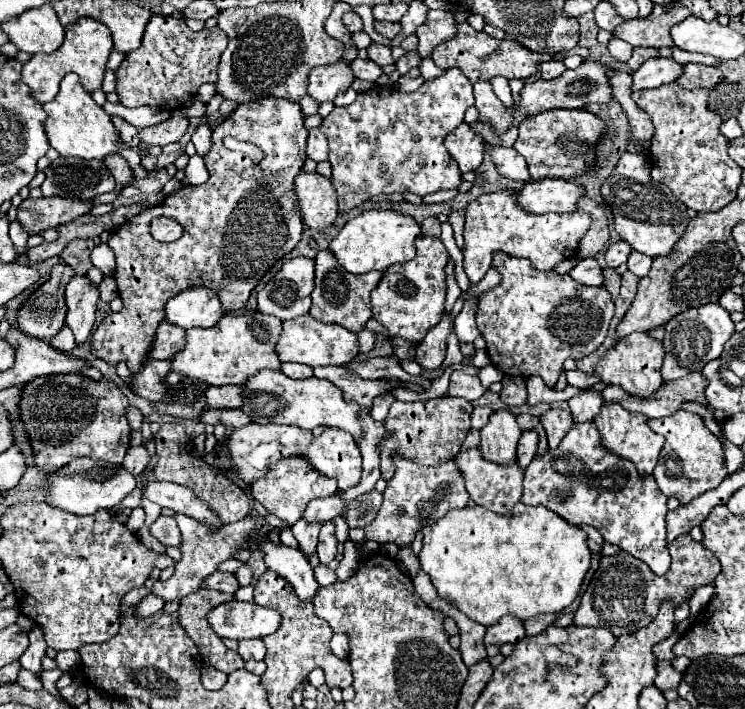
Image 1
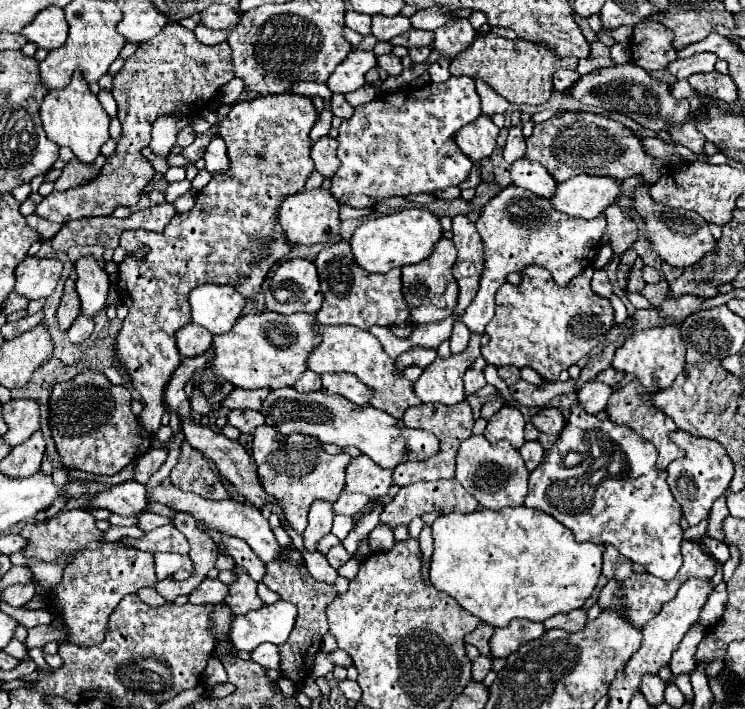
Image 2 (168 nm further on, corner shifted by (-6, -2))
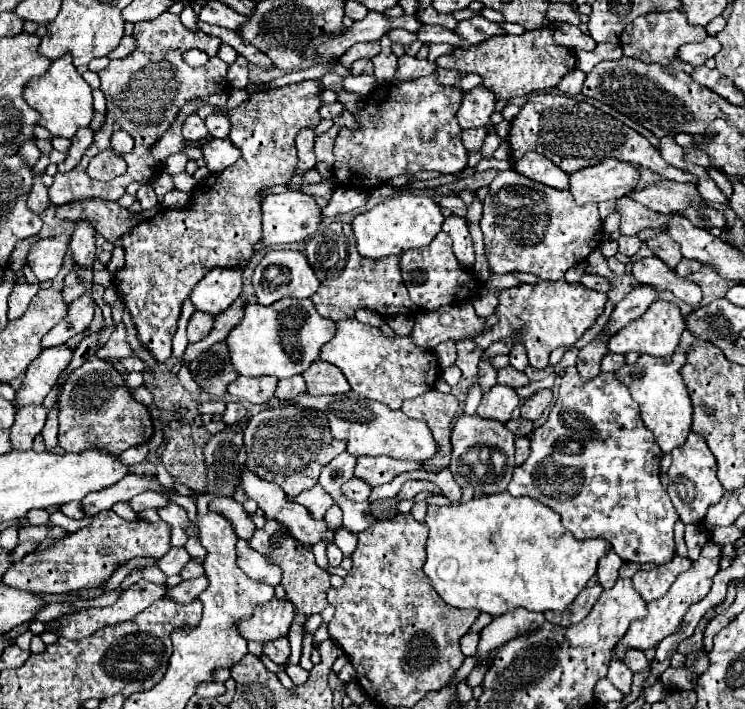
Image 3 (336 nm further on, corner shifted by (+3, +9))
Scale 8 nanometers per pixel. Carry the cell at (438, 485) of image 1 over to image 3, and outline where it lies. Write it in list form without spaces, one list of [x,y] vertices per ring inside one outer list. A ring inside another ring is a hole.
[[[407,480],[399,492],[399,500],[409,500],[409,498],[415,498],[421,490],[433,490],[433,492],[439,492],[439,488],[433,484],[433,482],[427,482],[427,480]]]

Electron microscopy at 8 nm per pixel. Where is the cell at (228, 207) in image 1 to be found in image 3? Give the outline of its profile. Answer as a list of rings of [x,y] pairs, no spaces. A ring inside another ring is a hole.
[[[305,80],[299,84],[275,88],[263,94],[253,94],[239,108],[229,110],[231,118],[231,134],[229,140],[241,150],[241,158],[225,168],[219,174],[211,174],[197,184],[191,196],[189,208],[161,208],[153,218],[141,222],[131,228],[131,232],[121,236],[125,250],[125,268],[115,274],[115,286],[119,298],[125,302],[127,310],[133,316],[133,322],[139,332],[139,340],[149,352],[159,360],[167,360],[171,356],[171,340],[177,330],[177,320],[181,314],[183,300],[191,294],[195,284],[213,268],[237,268],[239,262],[253,258],[255,244],[261,238],[261,196],[259,192],[269,186],[287,184],[295,174],[297,166],[297,148],[295,138],[303,128],[315,128],[321,122],[319,108],[323,84],[319,80]]]

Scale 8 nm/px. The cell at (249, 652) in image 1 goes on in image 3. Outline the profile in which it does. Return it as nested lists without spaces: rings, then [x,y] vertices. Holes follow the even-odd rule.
[[[279,638],[273,642],[265,642],[265,650],[263,650],[275,664],[285,666],[289,662],[291,656],[291,648],[289,648],[289,640],[287,638]]]

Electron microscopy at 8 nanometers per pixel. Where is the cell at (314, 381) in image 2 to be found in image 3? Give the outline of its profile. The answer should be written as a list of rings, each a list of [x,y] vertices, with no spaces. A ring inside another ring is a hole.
[[[293,376],[293,378],[287,378],[287,380],[279,380],[277,390],[275,390],[275,398],[281,400],[281,402],[291,402],[293,398],[297,398],[303,392],[305,392],[303,376]]]

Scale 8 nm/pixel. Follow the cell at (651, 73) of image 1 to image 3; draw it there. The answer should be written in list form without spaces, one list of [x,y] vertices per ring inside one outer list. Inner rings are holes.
[[[707,36],[699,44],[685,44],[683,48],[679,48],[677,60],[683,60],[683,62],[687,62],[691,66],[701,66],[701,64],[705,64],[707,58],[713,58],[719,50],[721,50],[719,40]]]

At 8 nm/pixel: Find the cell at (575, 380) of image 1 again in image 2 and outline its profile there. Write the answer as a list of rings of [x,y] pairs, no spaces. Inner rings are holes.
[[[606,369],[606,371],[600,371],[600,375],[596,375],[596,381],[600,383],[606,383],[606,385],[616,385],[620,379],[624,377],[624,373],[616,371],[616,369]]]

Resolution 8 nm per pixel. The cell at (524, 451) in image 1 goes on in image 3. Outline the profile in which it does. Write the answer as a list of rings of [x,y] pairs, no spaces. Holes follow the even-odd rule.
[[[517,438],[515,440],[515,462],[521,466],[529,456],[529,438]]]

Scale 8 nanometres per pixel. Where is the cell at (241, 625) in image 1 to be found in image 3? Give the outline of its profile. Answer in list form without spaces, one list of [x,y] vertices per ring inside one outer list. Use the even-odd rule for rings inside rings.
[[[273,598],[267,606],[257,606],[253,618],[239,622],[239,632],[247,640],[269,642],[289,634],[295,606],[289,600]]]

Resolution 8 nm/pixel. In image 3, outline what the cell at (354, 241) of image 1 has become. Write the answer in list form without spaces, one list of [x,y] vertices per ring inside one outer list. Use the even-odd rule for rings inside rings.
[[[401,194],[395,198],[387,198],[375,208],[355,216],[353,232],[357,238],[357,250],[365,258],[385,258],[391,254],[403,254],[411,248],[423,248],[431,244],[431,240],[439,234],[443,226],[441,208],[433,202],[433,198],[425,194]]]

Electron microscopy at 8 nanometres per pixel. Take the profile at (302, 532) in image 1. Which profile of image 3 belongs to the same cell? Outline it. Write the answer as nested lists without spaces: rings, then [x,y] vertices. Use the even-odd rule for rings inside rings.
[[[315,484],[315,488],[311,490],[301,492],[297,498],[289,498],[289,500],[305,506],[315,518],[323,518],[325,512],[333,506],[333,498],[319,484]]]

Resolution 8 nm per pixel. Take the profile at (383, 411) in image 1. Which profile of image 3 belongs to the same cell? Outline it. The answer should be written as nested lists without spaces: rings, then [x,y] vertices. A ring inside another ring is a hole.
[[[355,318],[337,322],[337,334],[323,346],[321,358],[345,372],[351,390],[391,408],[401,408],[403,400],[417,398],[433,390],[441,376],[441,366],[433,350],[415,346],[409,336],[387,338],[379,328],[361,324]]]

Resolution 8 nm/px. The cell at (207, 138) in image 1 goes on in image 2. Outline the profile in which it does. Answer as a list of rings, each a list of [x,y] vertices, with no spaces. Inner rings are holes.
[[[220,137],[210,139],[206,153],[204,153],[204,161],[206,161],[206,169],[210,173],[220,173],[228,169],[228,155],[226,155],[226,145]]]

